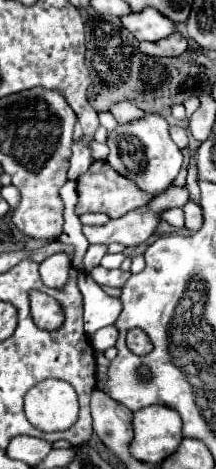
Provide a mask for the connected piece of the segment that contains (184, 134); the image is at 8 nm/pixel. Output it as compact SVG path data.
M171 126L171 138L181 150L189 146L189 132L183 126Z

